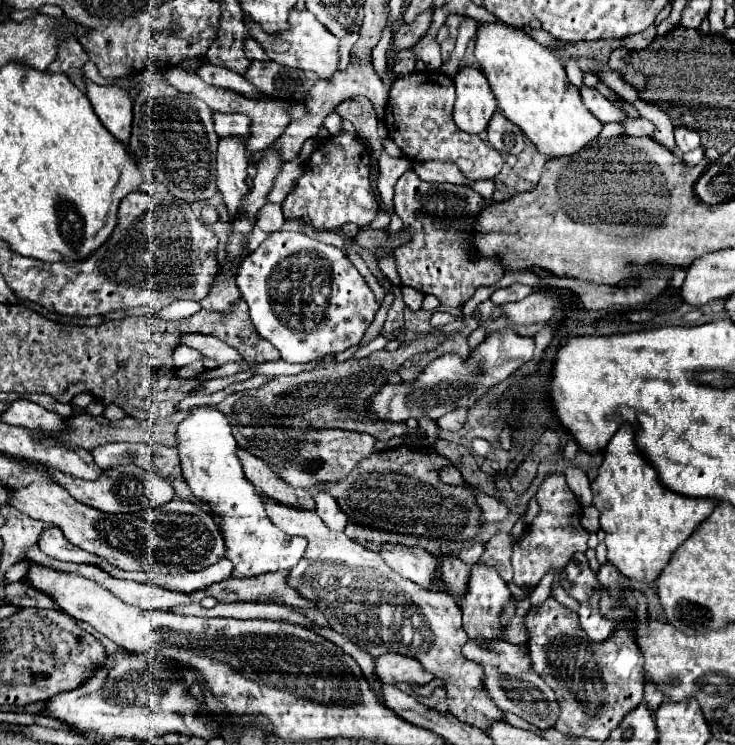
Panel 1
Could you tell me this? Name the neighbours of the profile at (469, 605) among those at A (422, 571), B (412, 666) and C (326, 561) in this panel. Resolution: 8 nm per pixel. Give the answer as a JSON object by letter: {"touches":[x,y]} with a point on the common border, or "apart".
{"A":"apart","B":"apart","C":{"touches":[461,621]}}

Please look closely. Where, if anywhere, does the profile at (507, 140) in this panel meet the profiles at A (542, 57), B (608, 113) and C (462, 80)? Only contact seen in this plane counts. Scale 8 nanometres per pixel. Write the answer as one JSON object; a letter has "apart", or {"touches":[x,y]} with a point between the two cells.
{"A":{"touches":[514,124]},"B":"apart","C":{"touches":[490,119]}}

